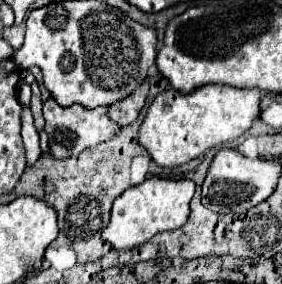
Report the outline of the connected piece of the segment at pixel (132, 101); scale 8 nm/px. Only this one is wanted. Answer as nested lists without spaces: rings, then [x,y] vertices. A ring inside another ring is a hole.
[[[142,82],[126,100],[120,100],[118,104],[112,104],[108,108],[108,116],[118,124],[118,126],[128,126],[132,120],[138,118],[144,102],[148,96],[148,82]]]

